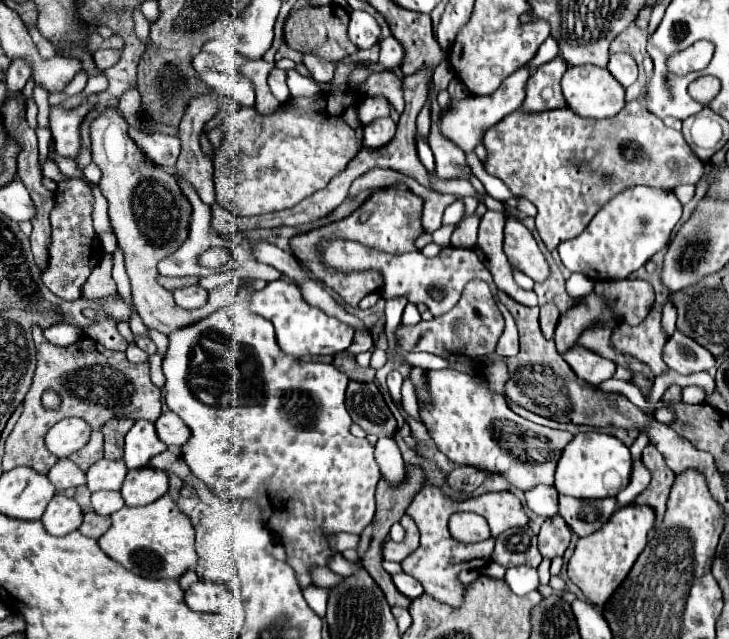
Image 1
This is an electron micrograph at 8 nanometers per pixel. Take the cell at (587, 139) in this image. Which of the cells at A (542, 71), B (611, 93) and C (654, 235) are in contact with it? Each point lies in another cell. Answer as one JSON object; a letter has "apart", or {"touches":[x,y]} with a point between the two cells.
{"A":{"touches":[543,110]},"B":{"touches":[592,117]},"C":{"touches":[610,199]}}

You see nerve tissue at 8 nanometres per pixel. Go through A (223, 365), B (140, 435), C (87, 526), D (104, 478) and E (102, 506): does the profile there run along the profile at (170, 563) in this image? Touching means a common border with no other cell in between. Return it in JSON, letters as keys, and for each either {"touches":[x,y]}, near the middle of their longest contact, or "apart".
{"A":{"touches":[194,546]},"B":"apart","C":{"touches":[107,530]},"D":"apart","E":{"touches":[118,511]}}

